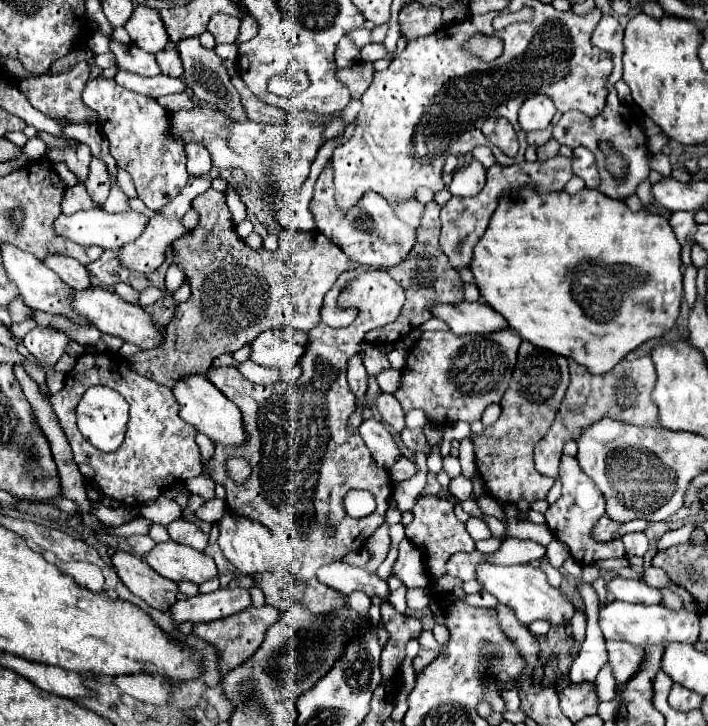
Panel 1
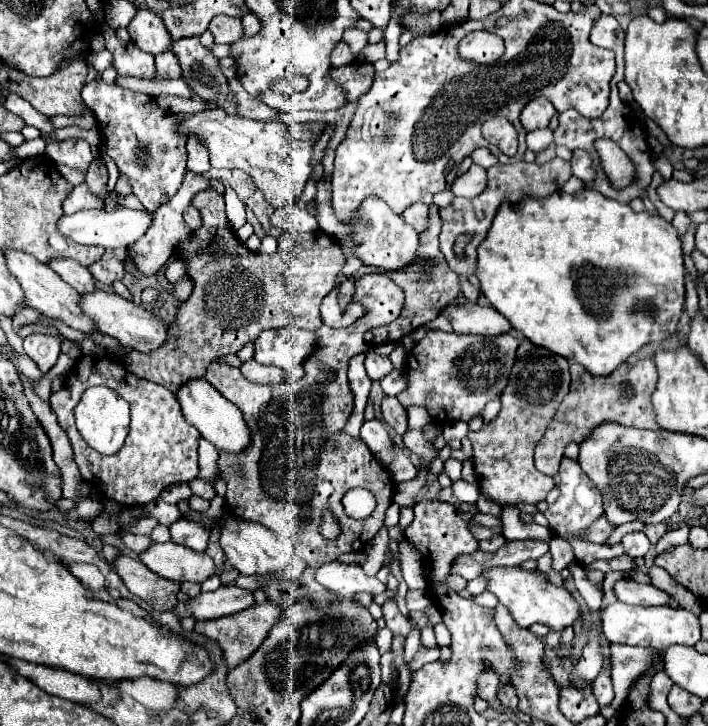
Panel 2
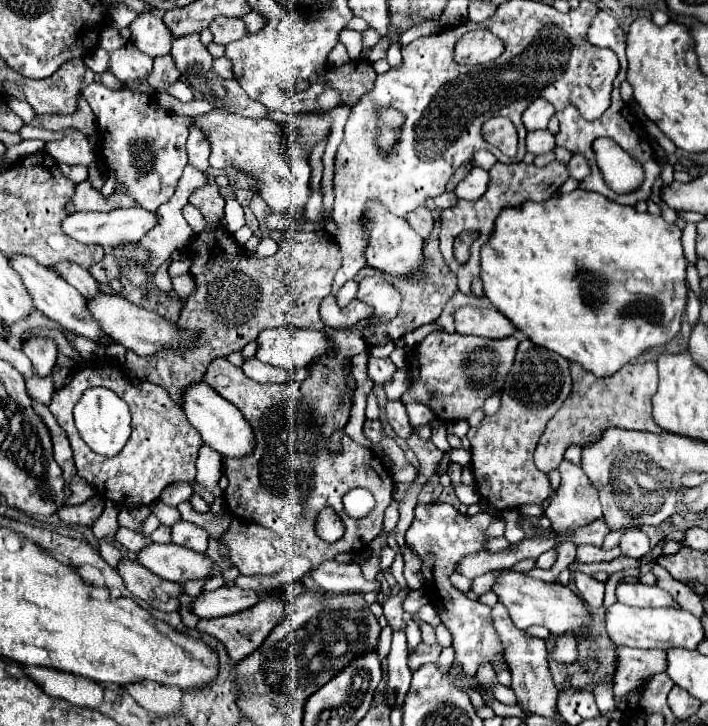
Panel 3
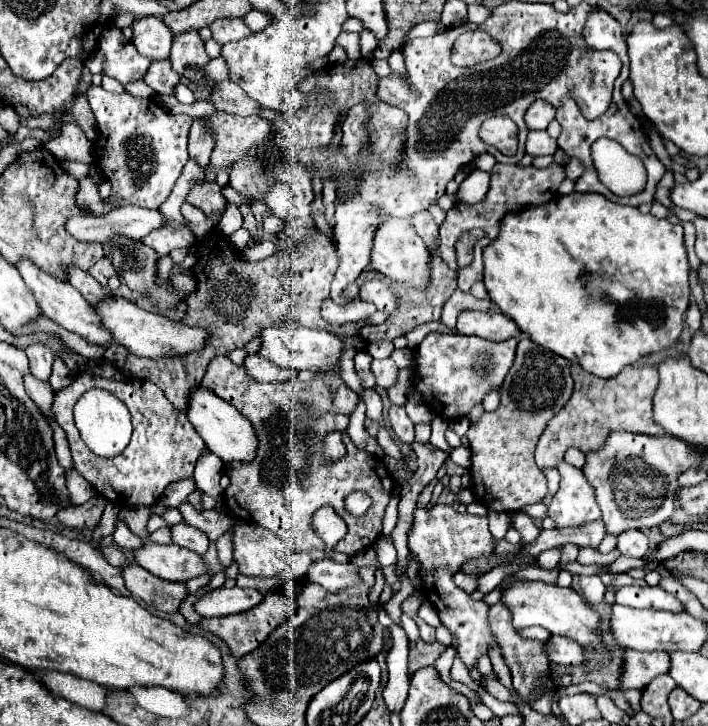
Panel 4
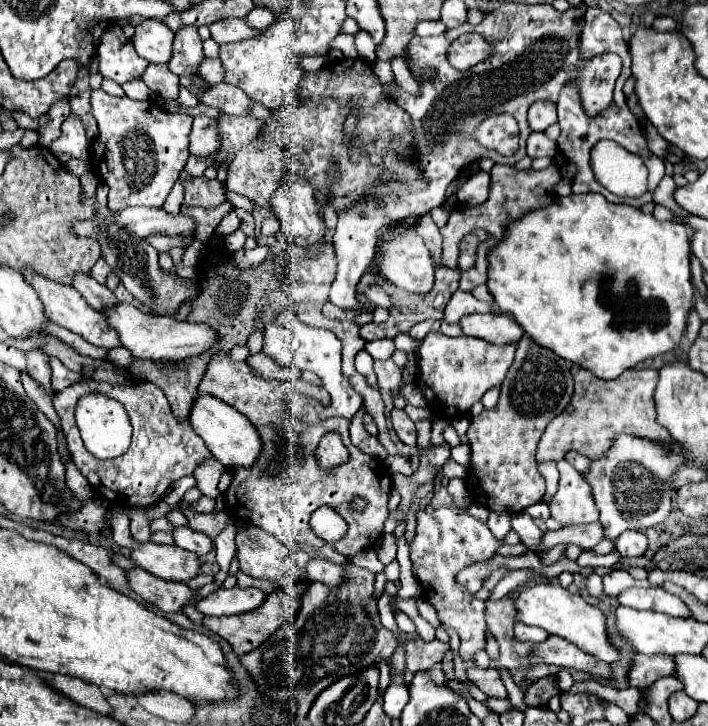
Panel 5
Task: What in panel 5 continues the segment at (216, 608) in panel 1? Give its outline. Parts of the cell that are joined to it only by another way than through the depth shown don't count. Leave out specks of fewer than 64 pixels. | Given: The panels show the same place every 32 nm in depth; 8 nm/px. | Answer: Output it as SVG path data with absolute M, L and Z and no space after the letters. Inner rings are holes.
M220 588L206 598L198 600L194 606L204 616L230 616L230 614L242 614L258 608L264 602L266 594L258 588Z

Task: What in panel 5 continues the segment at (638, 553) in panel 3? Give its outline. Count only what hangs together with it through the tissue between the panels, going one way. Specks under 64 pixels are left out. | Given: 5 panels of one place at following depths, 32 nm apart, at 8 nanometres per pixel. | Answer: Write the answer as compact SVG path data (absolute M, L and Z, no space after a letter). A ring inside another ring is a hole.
M628 530L628 532L618 536L616 550L622 556L644 556L646 550L648 550L648 538L642 532Z

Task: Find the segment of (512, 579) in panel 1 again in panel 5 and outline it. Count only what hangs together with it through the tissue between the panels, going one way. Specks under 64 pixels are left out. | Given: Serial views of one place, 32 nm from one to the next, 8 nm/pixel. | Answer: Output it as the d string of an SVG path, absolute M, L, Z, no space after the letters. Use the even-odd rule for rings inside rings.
M534 584L534 586L518 586L512 594L512 602L516 606L516 622L522 622L526 626L540 626L548 634L556 634L566 638L568 642L576 644L580 650L586 654L596 656L602 662L614 662L618 660L618 652L614 646L608 644L606 640L606 630L604 630L604 614L588 604L582 596L570 594L562 586L554 584Z

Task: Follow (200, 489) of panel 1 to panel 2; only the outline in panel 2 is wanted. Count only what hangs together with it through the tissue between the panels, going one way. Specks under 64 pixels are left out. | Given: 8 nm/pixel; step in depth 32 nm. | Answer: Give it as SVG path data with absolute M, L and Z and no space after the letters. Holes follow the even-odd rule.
M194 478L194 480L190 480L188 486L190 486L192 494L202 496L204 500L212 500L212 498L216 496L216 492L214 492L214 484L210 484L210 482L202 480L202 478Z

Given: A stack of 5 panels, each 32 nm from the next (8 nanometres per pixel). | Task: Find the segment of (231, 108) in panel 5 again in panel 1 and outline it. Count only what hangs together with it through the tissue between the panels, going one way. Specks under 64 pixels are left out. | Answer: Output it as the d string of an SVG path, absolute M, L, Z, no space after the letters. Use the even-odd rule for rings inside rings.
M234 76L234 78L232 78L232 84L234 84L236 90L240 92L240 96L242 96L242 106L244 106L244 110L246 110L246 114L248 114L250 120L256 120L256 122L260 122L260 124L278 124L280 120L286 122L286 116L284 116L284 118L278 116L276 106L268 106L268 104L264 104L260 98L256 98L256 96L248 90L248 86L244 84L244 80L242 80L240 76Z

